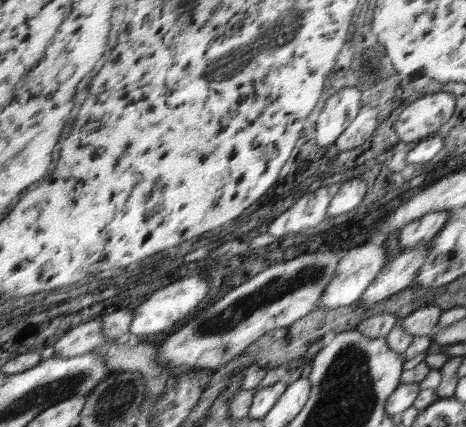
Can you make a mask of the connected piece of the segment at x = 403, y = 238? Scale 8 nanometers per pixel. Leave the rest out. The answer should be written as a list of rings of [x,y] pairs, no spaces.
[[[448,210],[432,212],[410,222],[398,238],[398,245],[403,250],[415,248],[422,242],[429,242],[438,235],[449,222],[450,213]]]

